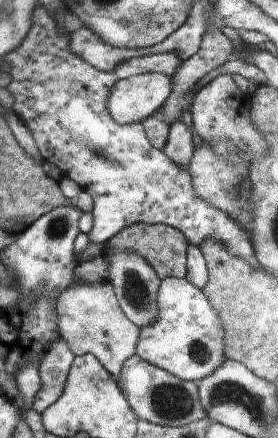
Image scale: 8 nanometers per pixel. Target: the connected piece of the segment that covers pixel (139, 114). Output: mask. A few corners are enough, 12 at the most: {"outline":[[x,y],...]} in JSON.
{"outline":[[174,78],[121,79],[110,98],[120,123],[143,123],[168,103]]}

